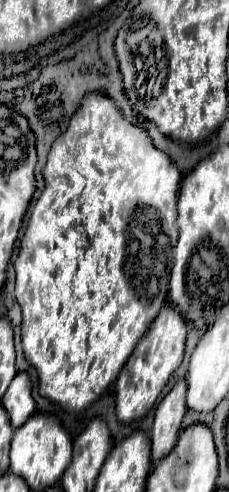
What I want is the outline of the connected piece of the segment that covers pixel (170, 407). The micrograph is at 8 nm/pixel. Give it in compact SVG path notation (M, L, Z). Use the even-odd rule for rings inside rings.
M181 379L175 383L175 387L165 395L165 399L159 403L155 411L155 423L151 431L151 443L153 453L151 459L159 461L163 455L175 447L175 439L179 437L183 417L187 413L187 381Z

